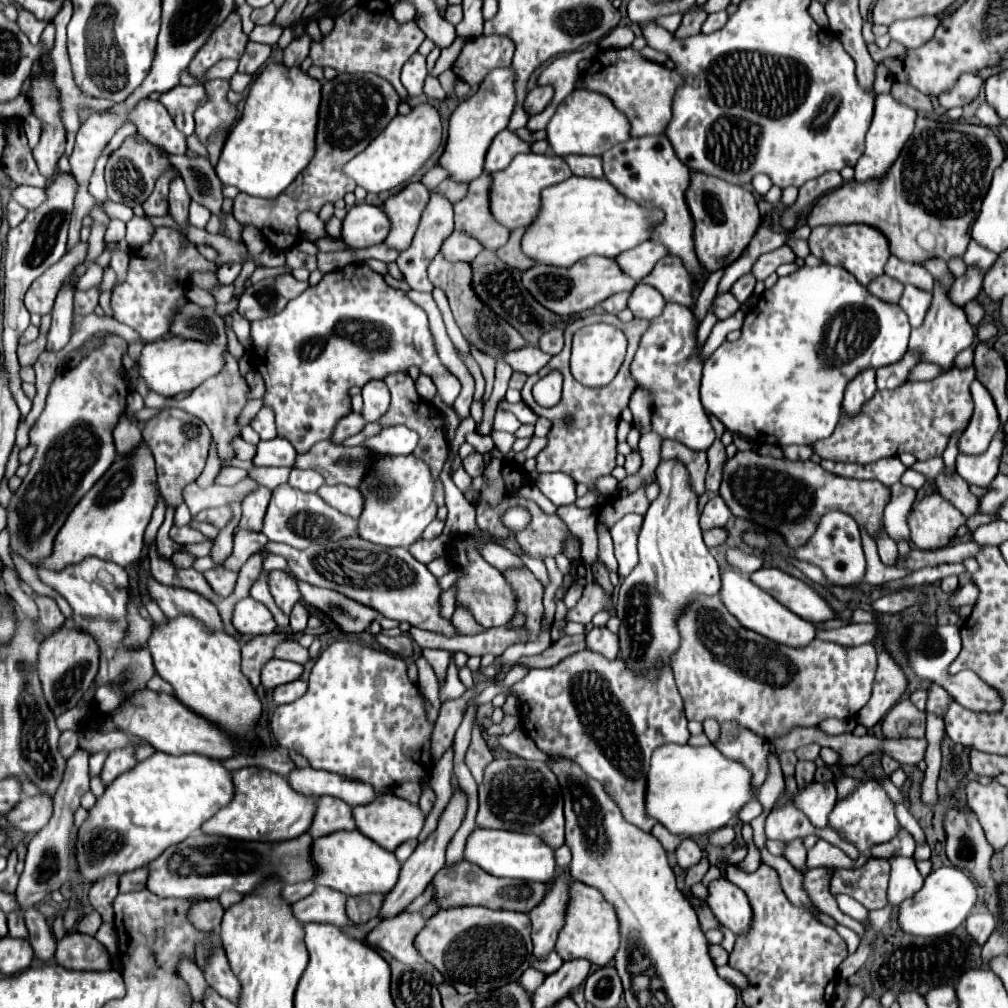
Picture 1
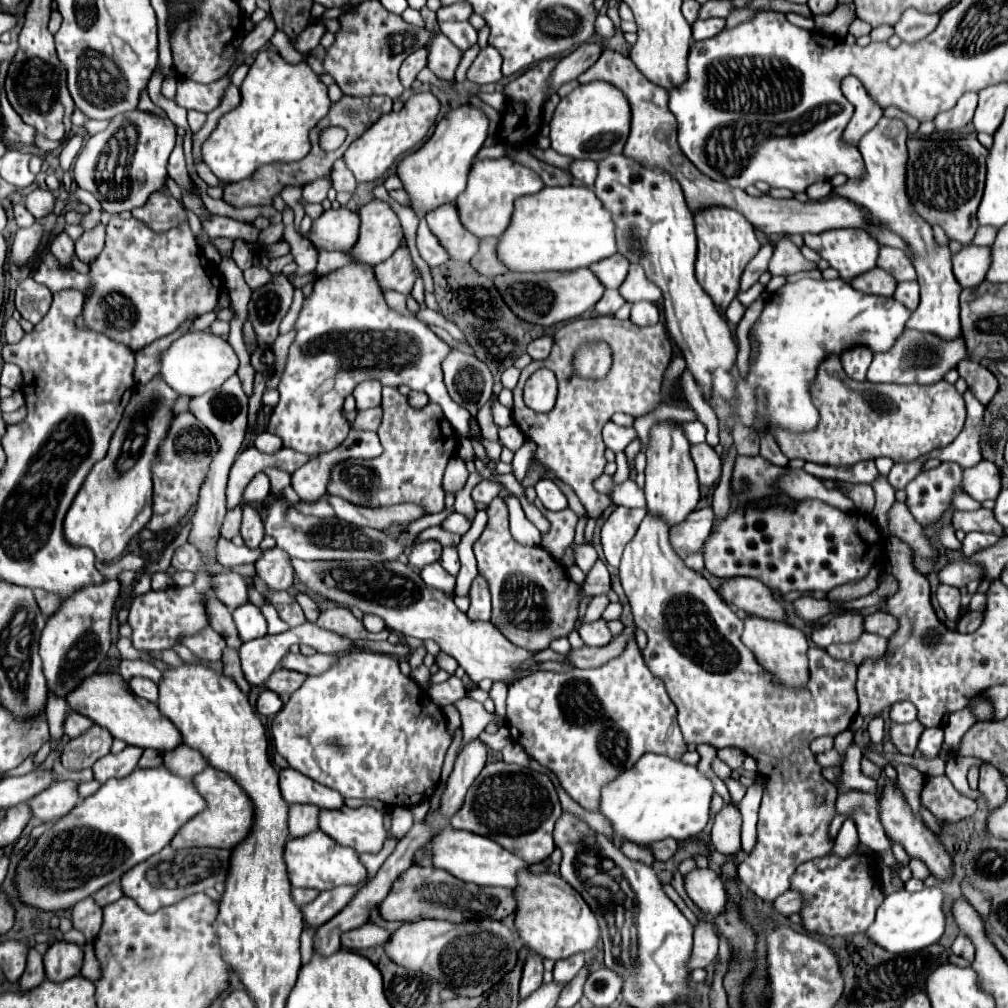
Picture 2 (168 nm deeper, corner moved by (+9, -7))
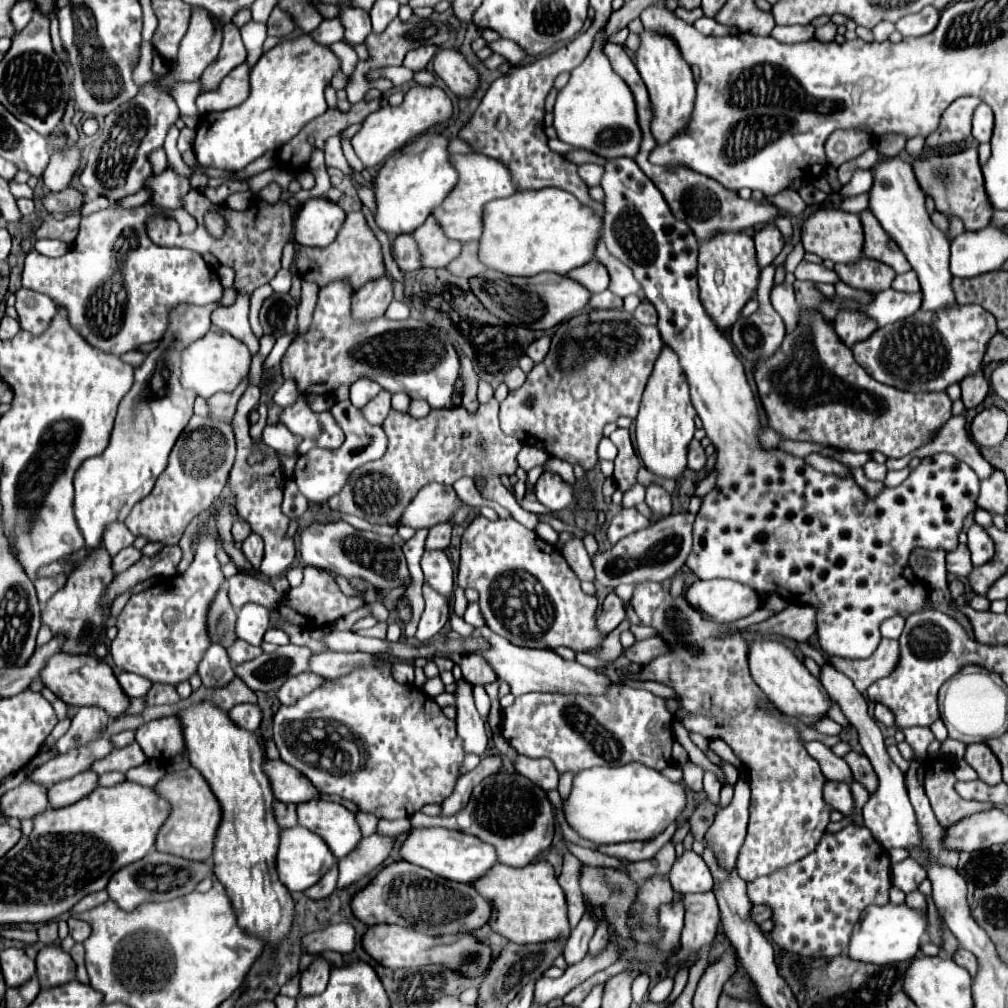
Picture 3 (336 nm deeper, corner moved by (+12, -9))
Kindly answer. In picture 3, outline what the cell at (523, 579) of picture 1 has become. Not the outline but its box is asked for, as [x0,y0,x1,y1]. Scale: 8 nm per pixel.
[458,517,604,651]

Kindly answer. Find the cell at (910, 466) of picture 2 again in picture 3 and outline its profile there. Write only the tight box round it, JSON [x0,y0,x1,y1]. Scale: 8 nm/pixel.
[886,415,994,479]

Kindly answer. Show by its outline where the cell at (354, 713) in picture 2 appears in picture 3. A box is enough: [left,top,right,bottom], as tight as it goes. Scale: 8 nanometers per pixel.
[272,661,464,819]

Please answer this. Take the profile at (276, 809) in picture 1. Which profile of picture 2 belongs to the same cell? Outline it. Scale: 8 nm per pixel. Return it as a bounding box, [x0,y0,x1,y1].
[171,767,253,849]

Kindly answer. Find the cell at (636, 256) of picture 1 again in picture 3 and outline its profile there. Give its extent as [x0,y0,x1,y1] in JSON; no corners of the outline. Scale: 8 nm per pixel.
[568,261,610,293]

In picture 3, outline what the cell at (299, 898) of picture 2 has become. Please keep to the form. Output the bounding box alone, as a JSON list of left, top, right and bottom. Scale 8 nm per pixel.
[304,867,338,901]

